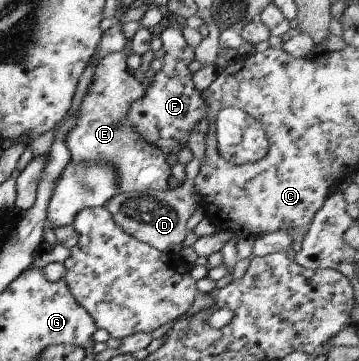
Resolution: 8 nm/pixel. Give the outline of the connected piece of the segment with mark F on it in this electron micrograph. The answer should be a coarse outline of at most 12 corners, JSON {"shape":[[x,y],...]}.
{"shape":[[161,31],[161,70],[123,119],[163,157],[187,147],[207,105],[194,49]]}

